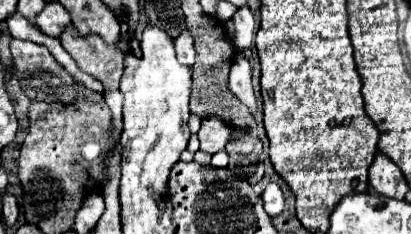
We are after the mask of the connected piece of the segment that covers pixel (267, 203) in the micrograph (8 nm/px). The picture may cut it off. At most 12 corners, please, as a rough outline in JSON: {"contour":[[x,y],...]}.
{"contour":[[268,183],[262,193],[270,217],[282,213],[284,195],[278,183]]}

